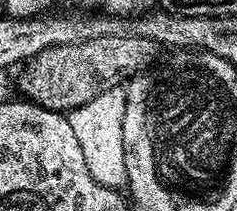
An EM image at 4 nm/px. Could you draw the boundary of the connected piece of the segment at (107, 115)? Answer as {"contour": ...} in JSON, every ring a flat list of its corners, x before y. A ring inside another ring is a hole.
{"contour":[[114,87,91,96,78,109,71,109,68,113,72,131,76,131,76,139,80,139,80,148,84,151,84,163,88,163,88,171,92,179,96,179,96,183,109,189,121,190,126,185,122,130,125,106,126,98,123,90]]}

